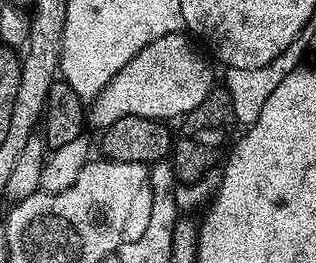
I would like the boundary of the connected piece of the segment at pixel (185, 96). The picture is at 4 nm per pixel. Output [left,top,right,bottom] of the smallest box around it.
[87,31,214,130]

